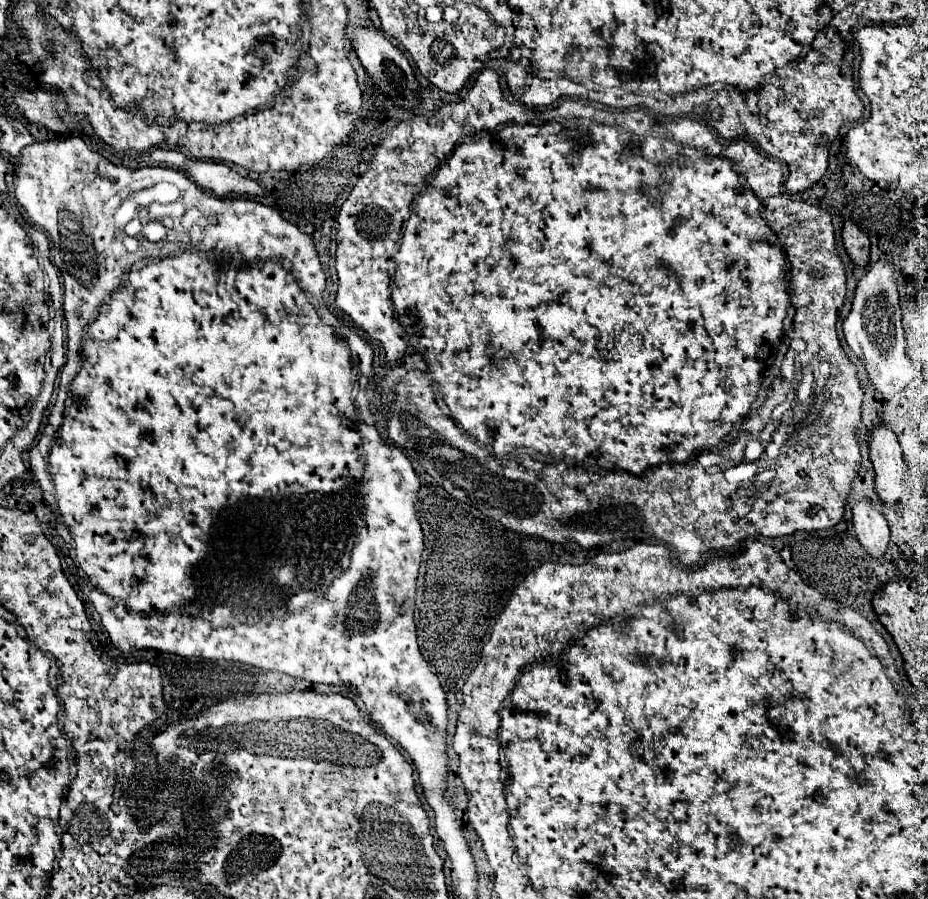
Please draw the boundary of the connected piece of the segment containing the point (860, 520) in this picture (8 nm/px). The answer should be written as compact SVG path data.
M853 501L853 527L859 543L873 555L881 557L889 543L887 517L871 501Z

